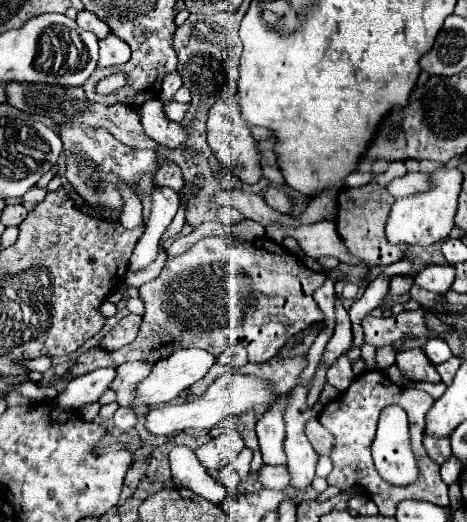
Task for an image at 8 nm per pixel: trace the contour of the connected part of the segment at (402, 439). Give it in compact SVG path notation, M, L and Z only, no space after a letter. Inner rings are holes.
M390 404L382 410L380 420L378 420L378 432L376 432L376 440L372 444L372 456L374 456L374 464L378 474L396 484L396 486L406 486L410 482L414 482L418 478L418 468L416 468L416 460L410 448L410 434L408 434L408 418L406 412L396 406Z

